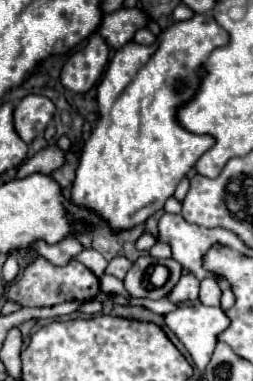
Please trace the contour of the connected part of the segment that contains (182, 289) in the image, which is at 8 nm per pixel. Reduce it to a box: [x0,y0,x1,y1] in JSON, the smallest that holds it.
[166,274,200,304]

